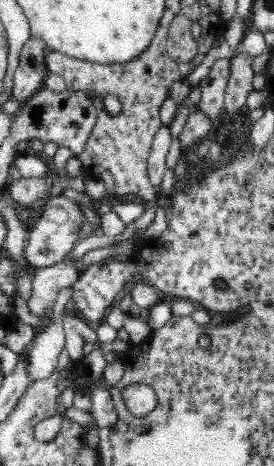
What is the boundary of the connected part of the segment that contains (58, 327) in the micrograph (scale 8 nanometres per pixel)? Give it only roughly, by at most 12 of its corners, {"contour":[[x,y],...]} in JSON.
{"contour":[[72,287],[58,292],[51,325],[28,347],[30,380],[52,377],[65,345],[62,314]]}

